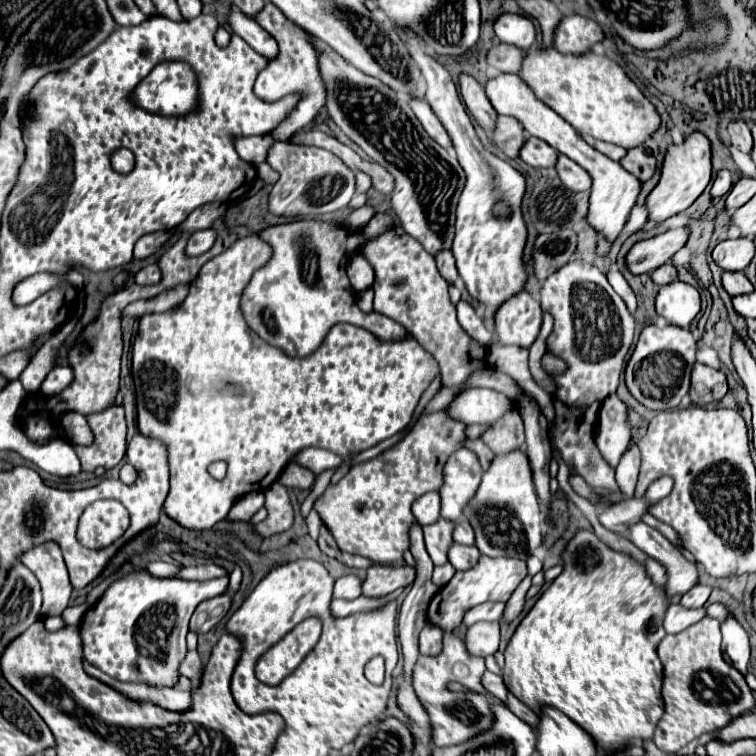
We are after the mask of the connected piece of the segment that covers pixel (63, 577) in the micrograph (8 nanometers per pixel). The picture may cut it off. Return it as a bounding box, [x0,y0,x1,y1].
[21,541,72,615]

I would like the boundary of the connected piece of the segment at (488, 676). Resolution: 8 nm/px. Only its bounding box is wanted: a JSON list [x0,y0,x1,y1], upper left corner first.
[483,671,507,699]

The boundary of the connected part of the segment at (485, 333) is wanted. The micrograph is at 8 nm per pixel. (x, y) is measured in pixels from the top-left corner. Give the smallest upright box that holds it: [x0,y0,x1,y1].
[457,301,493,347]

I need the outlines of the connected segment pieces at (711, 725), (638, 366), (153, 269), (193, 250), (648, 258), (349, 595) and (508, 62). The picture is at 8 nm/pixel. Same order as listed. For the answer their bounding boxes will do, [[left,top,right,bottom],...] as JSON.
[[655,617,755,753],[625,325,697,411],[133,264,161,285],[187,229,217,257],[625,227,689,275],[333,575,361,599],[487,43,527,73]]

